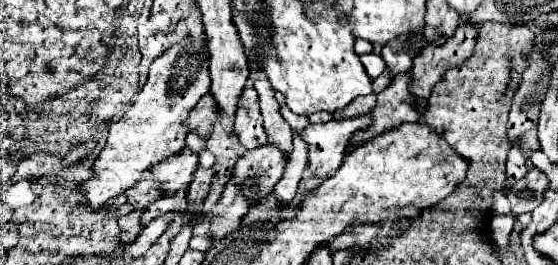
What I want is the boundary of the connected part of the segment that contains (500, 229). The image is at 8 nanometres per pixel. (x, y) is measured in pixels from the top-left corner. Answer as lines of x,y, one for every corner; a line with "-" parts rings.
510,214
492,218
492,222
490,222
490,236
492,236
492,242
498,248
506,248
508,246
508,236
512,232
512,226
514,226
514,218

